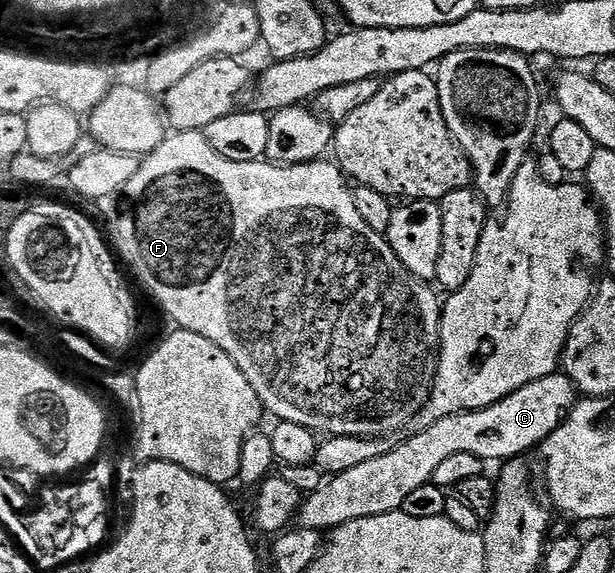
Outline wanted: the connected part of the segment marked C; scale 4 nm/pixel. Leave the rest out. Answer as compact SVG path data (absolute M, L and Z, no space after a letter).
M554 374L547 378L539 378L519 390L515 390L515 394L507 394L507 398L503 398L483 410L460 412L439 418L439 422L435 422L435 426L427 426L414 431L412 433L414 436L407 437L402 444L394 443L387 454L383 454L379 458L371 458L371 462L363 462L360 466L351 466L351 470L346 472L330 475L321 483L319 490L308 493L302 499L301 507L298 508L295 517L296 523L300 527L315 529L325 534L352 520L398 511L403 506L405 499L418 486L430 483L435 470L446 458L452 458L454 454L475 454L480 460L486 462L492 462L492 460L504 462L524 457L528 448L536 449L564 422L565 417L573 411L573 406L578 403L578 400L579 393L577 387L571 382L571 378L567 378L564 374Z

